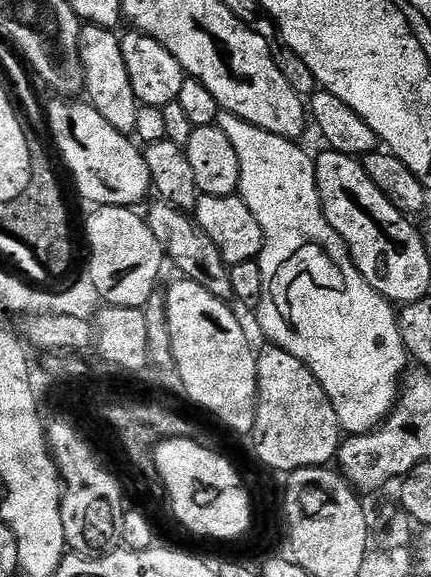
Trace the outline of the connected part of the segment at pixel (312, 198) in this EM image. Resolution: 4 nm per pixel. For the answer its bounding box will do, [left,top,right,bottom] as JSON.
[218,112,410,434]

